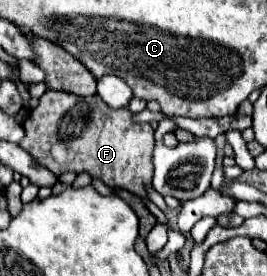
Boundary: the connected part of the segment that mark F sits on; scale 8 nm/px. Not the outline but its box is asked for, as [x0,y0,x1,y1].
[19,89,155,197]

